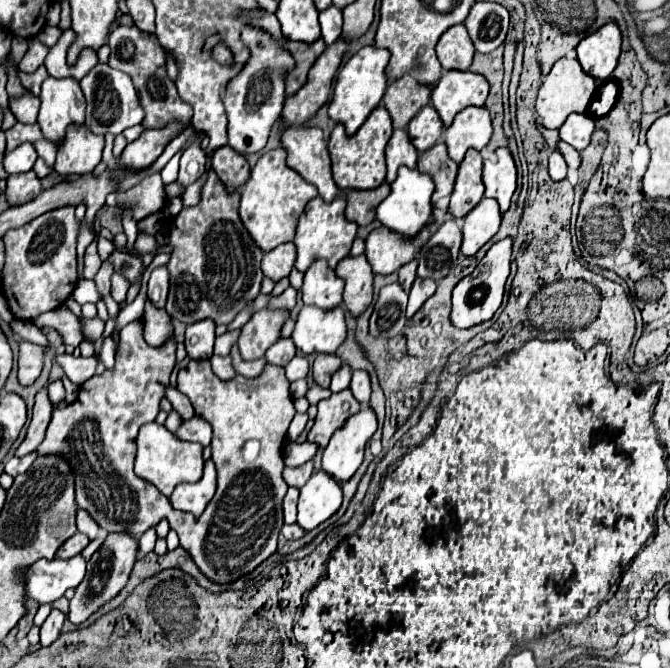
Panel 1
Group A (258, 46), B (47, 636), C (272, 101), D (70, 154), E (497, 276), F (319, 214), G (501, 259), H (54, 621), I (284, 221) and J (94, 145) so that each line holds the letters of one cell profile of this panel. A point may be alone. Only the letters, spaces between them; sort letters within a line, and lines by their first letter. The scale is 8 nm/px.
A C
B H
D J
E G
F
I

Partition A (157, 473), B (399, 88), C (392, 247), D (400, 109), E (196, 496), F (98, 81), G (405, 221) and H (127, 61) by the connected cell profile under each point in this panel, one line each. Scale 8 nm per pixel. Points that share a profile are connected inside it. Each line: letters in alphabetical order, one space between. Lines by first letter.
A
B D
C
E
F
G
H

